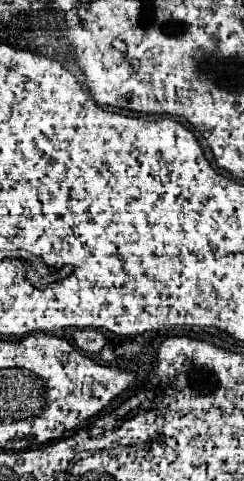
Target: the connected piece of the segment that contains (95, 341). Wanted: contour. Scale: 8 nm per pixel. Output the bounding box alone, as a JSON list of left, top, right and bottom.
[74,329,106,353]

